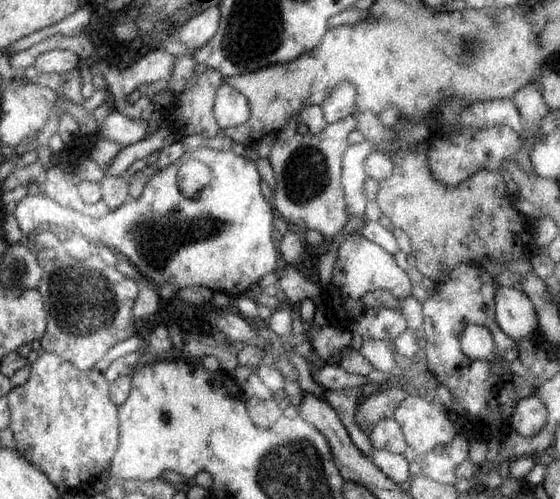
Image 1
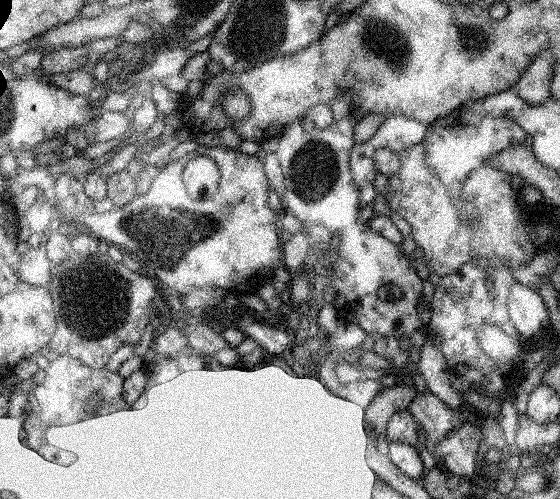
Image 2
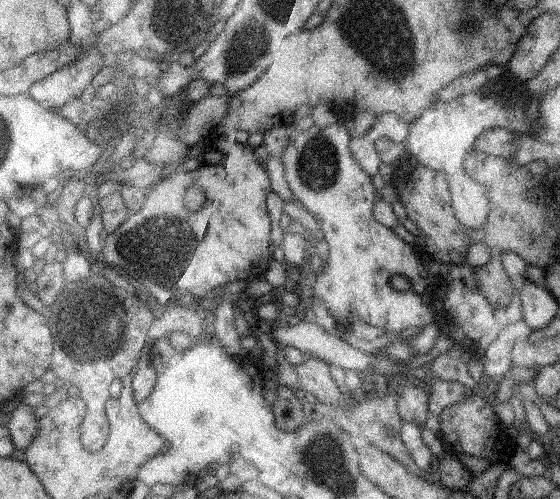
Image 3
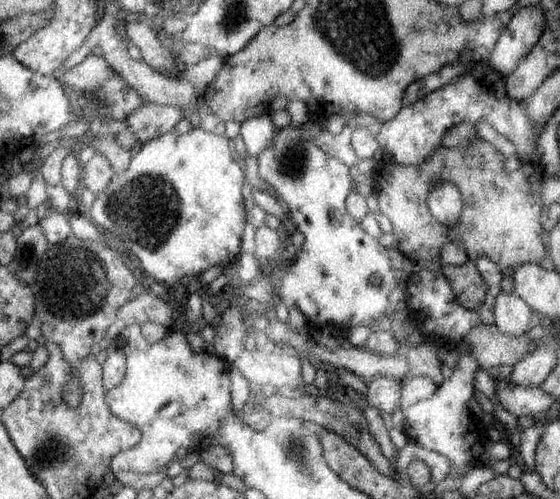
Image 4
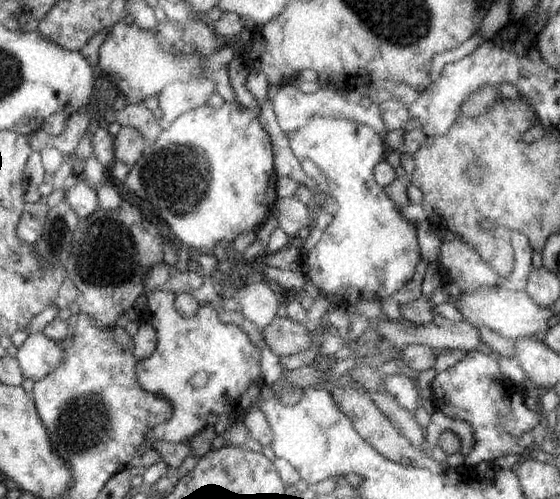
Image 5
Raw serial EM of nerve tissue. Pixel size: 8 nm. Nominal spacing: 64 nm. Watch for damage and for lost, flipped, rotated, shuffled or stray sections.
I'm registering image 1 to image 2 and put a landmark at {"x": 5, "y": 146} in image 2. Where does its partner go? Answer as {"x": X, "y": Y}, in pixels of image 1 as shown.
{"x": 0, "y": 143}

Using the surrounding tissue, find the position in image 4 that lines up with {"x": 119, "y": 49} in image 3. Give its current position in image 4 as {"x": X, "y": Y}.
{"x": 106, "y": 11}

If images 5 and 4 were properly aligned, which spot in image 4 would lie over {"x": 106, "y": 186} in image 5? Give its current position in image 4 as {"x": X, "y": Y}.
{"x": 78, "y": 214}

